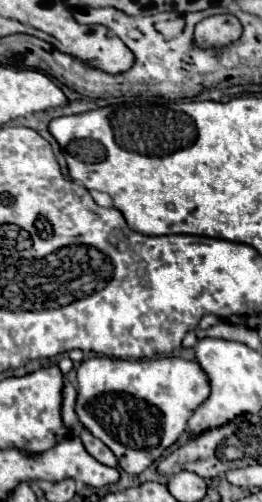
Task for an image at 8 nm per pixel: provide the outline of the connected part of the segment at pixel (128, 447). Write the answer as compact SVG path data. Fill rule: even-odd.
M96 356L84 360L76 374L80 424L114 452L120 468L128 474L140 474L156 462L182 436L192 410L210 394L208 376L202 368L182 358L122 360Z

